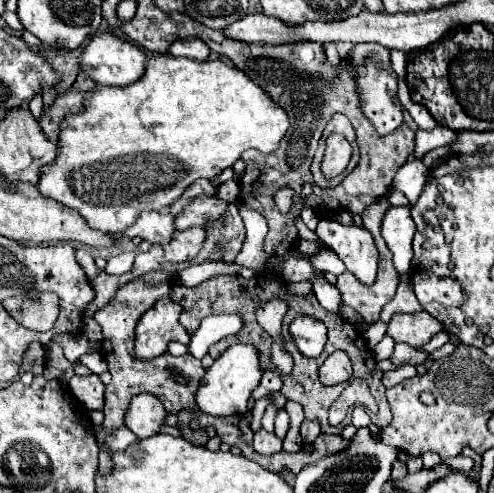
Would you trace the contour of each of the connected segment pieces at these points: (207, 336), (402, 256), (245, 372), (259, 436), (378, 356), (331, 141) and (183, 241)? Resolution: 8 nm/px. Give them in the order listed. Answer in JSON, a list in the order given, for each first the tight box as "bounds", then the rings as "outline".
[{"bounds":[189,314,243,358],"outline":[[[219,314],[219,316],[207,316],[203,318],[199,330],[189,340],[189,352],[195,358],[203,358],[207,354],[207,348],[215,342],[219,342],[225,336],[239,334],[243,328],[243,316],[241,314]]]},{"bounds":[381,206,415,276],"outline":[[[399,206],[399,208],[389,208],[383,216],[381,224],[381,234],[393,254],[393,264],[399,276],[409,272],[409,262],[411,262],[411,240],[415,234],[415,224],[409,216],[409,206]]]},{"bounds":[195,344,261,416],"outline":[[[233,344],[229,346],[207,370],[205,378],[201,380],[201,386],[195,392],[195,402],[201,412],[209,416],[235,416],[247,412],[247,402],[251,392],[261,380],[257,350],[247,344]]]},{"bounds":[255,430,281,456],"outline":[[[259,430],[255,434],[255,452],[257,454],[263,454],[263,456],[269,456],[269,454],[275,454],[281,450],[281,438],[277,438],[275,434],[269,434],[265,430]]]},{"bounds":[373,335,394,360],"outline":[[[385,335],[380,343],[373,350],[373,356],[375,360],[388,359],[393,353],[394,340],[390,336]]]},{"bounds":[321,132,351,178],"outline":[[[333,132],[329,134],[329,138],[325,140],[327,148],[325,148],[325,156],[321,160],[321,172],[325,178],[335,178],[339,176],[351,158],[351,146],[345,140],[345,136]]]},{"bounds":[165,228,205,260],"outline":[[[189,228],[183,232],[175,232],[171,244],[165,244],[165,258],[167,260],[191,260],[199,254],[199,250],[205,244],[205,230],[201,228]]]}]

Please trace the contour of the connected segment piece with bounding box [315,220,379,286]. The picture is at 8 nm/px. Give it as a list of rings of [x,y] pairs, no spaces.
[[[321,220],[317,236],[343,260],[345,268],[355,274],[361,284],[373,284],[377,276],[377,248],[367,228],[345,226],[337,220]]]

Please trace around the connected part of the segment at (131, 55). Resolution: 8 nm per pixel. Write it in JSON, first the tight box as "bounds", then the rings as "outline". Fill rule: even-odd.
{"bounds":[79,32,147,86],"outline":[[[107,32],[95,34],[79,56],[81,70],[89,78],[93,78],[97,84],[105,84],[105,86],[129,86],[137,82],[145,74],[145,62],[147,62],[147,56],[143,48],[139,48],[137,44],[131,44],[129,40],[107,34]]]}

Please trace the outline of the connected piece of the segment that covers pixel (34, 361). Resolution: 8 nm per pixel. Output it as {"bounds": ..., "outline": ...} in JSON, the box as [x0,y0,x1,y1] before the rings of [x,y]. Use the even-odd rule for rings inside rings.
{"bounds":[19,344,45,376],"outline":[[[31,344],[31,350],[25,352],[23,356],[23,364],[19,368],[19,376],[23,376],[25,372],[31,372],[33,376],[41,376],[45,368],[45,358],[43,358],[43,346],[41,344]]]}

